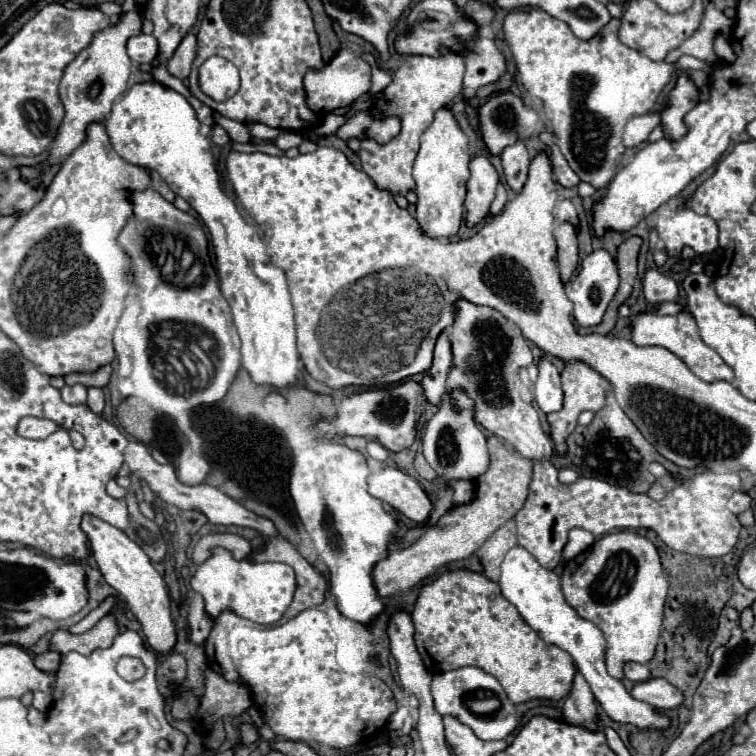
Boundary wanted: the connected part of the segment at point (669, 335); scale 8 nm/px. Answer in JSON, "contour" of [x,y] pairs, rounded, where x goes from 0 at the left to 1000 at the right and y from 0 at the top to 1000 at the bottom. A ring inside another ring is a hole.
{"contour":[[[851,413],[843,421],[837,421],[837,426],[835,426],[835,450],[843,458],[877,458],[877,460],[888,463],[909,481],[909,487],[922,500],[927,500],[933,505],[948,505],[948,503],[970,505],[970,500],[972,500],[970,489],[956,479],[956,474],[927,450],[919,421],[911,413],[898,413],[893,418],[874,418],[874,415]]]}

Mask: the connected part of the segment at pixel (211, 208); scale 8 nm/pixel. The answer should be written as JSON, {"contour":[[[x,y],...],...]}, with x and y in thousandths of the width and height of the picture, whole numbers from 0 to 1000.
{"contour":[[[189,108],[179,111],[147,146],[144,156],[139,159],[142,177],[147,190],[157,206],[171,212],[173,217],[187,217],[189,222],[208,225],[208,230],[224,243],[224,249],[245,262],[250,272],[266,286],[269,296],[279,310],[279,320],[284,325],[287,339],[287,360],[292,386],[300,394],[308,415],[308,426],[313,431],[316,447],[321,452],[319,471],[321,487],[329,492],[332,503],[345,511],[358,511],[364,516],[385,513],[396,503],[396,466],[390,458],[390,423],[388,423],[388,405],[385,392],[380,384],[380,368],[372,354],[356,349],[353,328],[348,320],[348,311],[340,307],[337,299],[327,296],[319,283],[313,280],[308,265],[298,259],[290,246],[290,230],[282,217],[282,206],[276,201],[276,185],[263,177],[263,159],[253,138],[231,119],[210,111],[210,108]]]}

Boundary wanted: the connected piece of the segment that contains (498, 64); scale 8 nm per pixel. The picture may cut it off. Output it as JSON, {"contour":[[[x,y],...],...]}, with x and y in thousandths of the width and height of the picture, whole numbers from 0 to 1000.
{"contour":[[[634,48],[626,56],[618,71],[620,74],[618,74],[618,93],[612,103],[612,132],[623,138],[626,132],[620,132],[618,127],[631,127],[628,124],[631,116],[657,108],[671,93],[671,82],[663,66],[657,63],[657,58],[639,48]]]}

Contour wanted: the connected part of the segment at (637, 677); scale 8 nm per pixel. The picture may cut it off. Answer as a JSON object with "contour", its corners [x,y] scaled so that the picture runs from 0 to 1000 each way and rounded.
{"contour":[[[829,878],[827,897],[835,902],[853,902],[858,897],[858,884],[853,878]]]}

